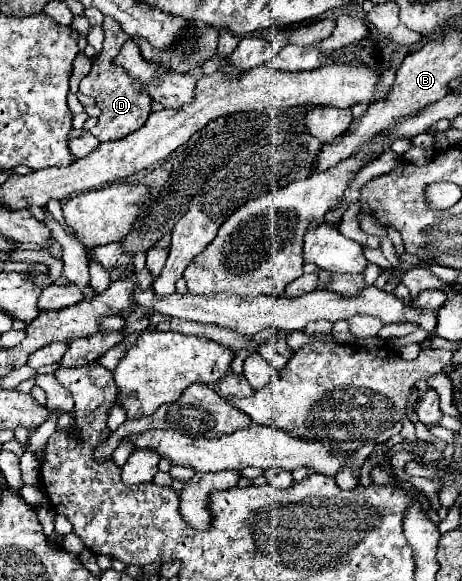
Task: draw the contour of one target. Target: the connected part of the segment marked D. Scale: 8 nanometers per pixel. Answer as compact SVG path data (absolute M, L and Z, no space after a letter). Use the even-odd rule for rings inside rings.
M105 18L103 20L103 32L105 32L105 42L103 42L103 52L97 58L97 62L91 68L91 74L85 76L79 84L79 92L95 98L97 106L101 108L101 116L95 124L95 128L89 130L89 134L93 134L97 140L105 142L105 140L119 140L125 138L127 134L135 132L137 128L143 126L143 122L147 120L149 112L151 112L151 98L139 88L139 84L135 84L135 80L131 80L123 68L113 66L113 58L119 54L119 48L127 42L127 34L119 28L119 24L115 24L115 20Z

